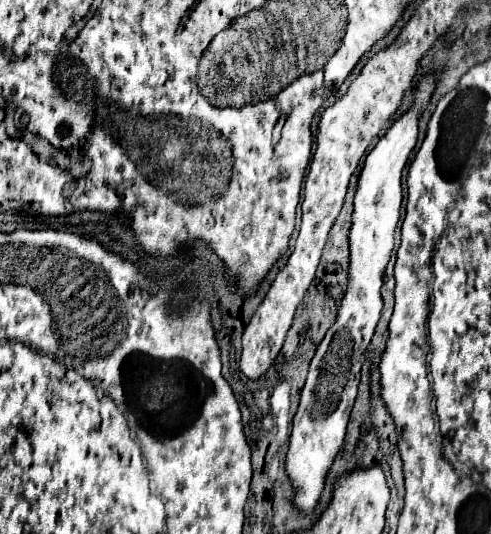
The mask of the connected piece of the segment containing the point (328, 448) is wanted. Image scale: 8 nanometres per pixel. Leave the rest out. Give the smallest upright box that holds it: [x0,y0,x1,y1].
[286,74,434,512]

